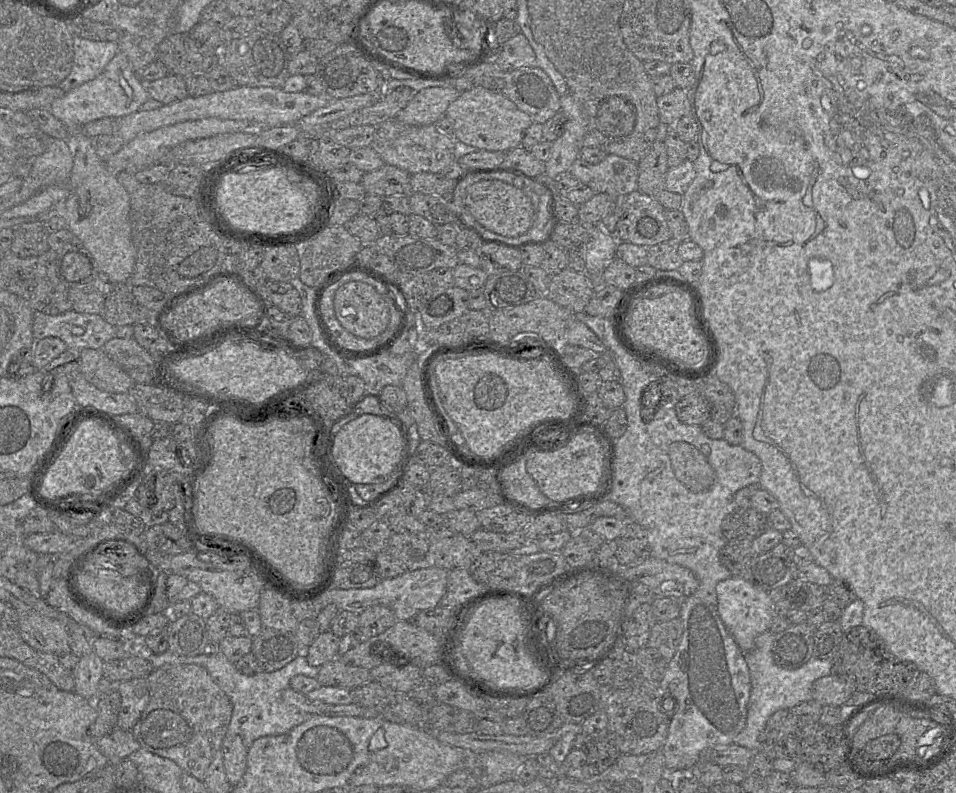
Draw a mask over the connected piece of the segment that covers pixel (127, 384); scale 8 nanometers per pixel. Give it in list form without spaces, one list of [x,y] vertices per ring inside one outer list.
[[[82,349],[78,353],[78,371],[98,389],[111,393],[127,393],[133,386],[132,378],[102,349]]]

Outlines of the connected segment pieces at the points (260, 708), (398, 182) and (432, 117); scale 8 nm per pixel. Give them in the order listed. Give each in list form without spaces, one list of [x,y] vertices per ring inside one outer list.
[[[212,648],[206,653],[196,656],[182,656],[169,650],[161,654],[147,651],[147,660],[154,669],[164,664],[196,664],[204,667],[233,705],[232,717],[226,735],[240,736],[247,748],[260,737],[278,736],[287,733],[312,715],[305,714],[297,708],[285,704],[282,700],[284,690],[290,687],[290,681],[296,675],[301,674],[317,679],[319,668],[311,666],[307,662],[304,652],[277,671],[259,672],[254,675],[242,674],[237,670],[234,663]]]
[[[389,164],[364,172],[361,183],[367,194],[380,197],[410,193],[410,177],[406,171]]]
[[[451,86],[423,88],[415,93],[395,118],[409,125],[435,125],[460,93]]]

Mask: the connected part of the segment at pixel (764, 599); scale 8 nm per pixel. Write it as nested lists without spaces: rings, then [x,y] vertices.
[[[730,577],[716,586],[717,611],[728,632],[743,652],[753,649],[756,638],[769,631],[773,618],[773,601],[769,593],[749,580]]]

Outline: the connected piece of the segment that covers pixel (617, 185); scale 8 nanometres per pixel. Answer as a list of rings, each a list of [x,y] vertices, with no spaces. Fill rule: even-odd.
[[[606,154],[599,163],[588,163],[578,157],[569,174],[594,193],[606,193],[613,198],[623,198],[637,190],[637,163],[614,154]]]

